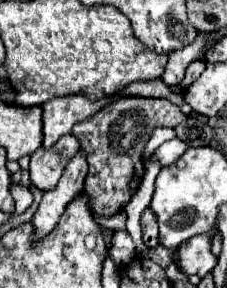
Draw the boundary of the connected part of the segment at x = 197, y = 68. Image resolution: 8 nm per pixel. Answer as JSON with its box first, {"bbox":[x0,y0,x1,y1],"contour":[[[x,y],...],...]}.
{"bbox":[180,60,206,88],"contour":[[[196,60],[196,62],[192,62],[192,64],[188,66],[188,72],[186,72],[186,76],[184,76],[184,80],[182,80],[180,86],[182,86],[182,88],[190,86],[190,82],[196,80],[204,70],[206,70],[206,62],[204,62],[204,60]]]}

